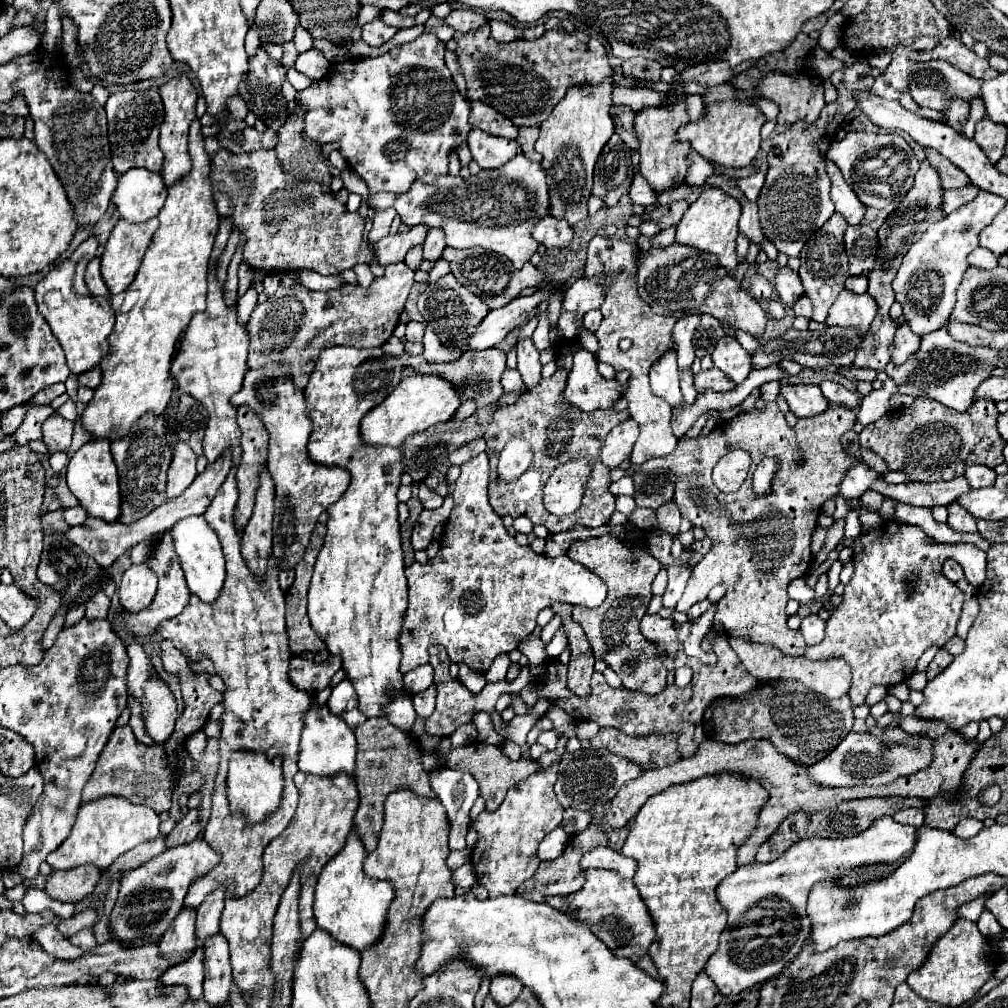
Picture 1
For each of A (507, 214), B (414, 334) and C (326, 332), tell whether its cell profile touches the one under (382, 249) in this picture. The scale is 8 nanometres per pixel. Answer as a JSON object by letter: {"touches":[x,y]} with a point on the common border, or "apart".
{"A":{"touches":[419,224]},"B":"apart","C":{"touches":[393,262]}}

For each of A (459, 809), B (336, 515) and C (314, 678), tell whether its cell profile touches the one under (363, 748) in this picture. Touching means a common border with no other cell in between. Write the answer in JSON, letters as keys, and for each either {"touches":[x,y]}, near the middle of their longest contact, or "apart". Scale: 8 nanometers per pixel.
{"A":{"touches":[431,786]},"B":{"touches":[376,717]},"C":"apart"}

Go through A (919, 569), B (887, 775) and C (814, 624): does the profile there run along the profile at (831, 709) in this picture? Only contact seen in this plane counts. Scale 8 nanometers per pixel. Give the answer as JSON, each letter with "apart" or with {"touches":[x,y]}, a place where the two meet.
{"A":{"touches":[850,700]},"B":{"touches":[829,752]},"C":"apart"}

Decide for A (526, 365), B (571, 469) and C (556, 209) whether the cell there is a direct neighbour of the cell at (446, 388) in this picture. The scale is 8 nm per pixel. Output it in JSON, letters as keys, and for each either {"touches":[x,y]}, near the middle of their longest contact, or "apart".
{"A":"apart","B":"apart","C":"apart"}

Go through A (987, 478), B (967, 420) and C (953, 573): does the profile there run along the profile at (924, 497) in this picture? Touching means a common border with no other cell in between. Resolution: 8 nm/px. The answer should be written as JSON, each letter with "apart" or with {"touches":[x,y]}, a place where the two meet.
{"A":{"touches":[967,481]},"B":{"touches":[936,480]},"C":"apart"}

